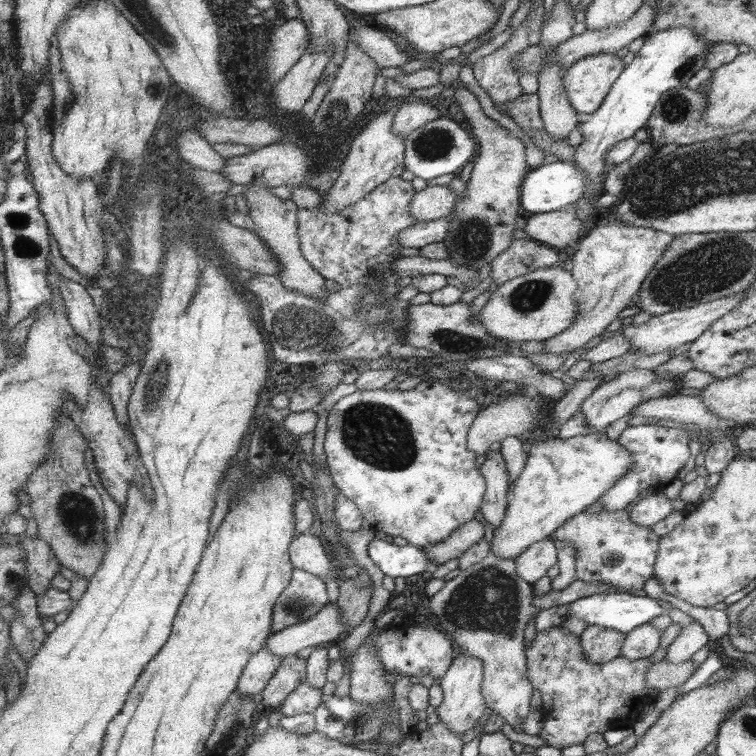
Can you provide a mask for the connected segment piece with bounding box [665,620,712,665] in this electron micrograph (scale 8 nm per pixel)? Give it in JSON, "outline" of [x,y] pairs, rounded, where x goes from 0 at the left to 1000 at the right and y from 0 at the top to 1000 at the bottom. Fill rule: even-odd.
{"outline":[[[918,820],[917,824],[902,831],[899,839],[882,856],[881,874],[892,880],[913,874],[921,862],[938,854],[940,849],[931,829]]]}

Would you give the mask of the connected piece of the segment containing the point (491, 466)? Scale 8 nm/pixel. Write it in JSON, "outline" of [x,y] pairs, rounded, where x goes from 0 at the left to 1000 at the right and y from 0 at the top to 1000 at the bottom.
{"outline":[[[648,597],[643,601],[643,611],[640,611],[634,622],[642,631],[642,656],[636,667],[636,677],[640,687],[651,696],[653,704],[664,696],[664,688],[668,685],[668,680],[672,677],[673,671],[673,627],[669,622],[669,611],[664,603],[661,603],[661,597]]]}

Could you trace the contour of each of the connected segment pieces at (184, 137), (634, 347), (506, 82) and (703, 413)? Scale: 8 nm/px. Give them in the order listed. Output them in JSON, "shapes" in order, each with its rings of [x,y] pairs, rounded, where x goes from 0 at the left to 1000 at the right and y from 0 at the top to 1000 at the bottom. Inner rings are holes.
{"shapes":[[[[253,169],[238,172],[233,180],[237,206],[257,222],[278,228],[294,228],[298,221],[298,212],[291,202],[286,201],[275,184],[267,183],[263,175]]],[[[981,384],[974,389],[956,392],[929,403],[901,407],[881,415],[872,415],[870,418],[862,417],[857,426],[845,431],[839,431],[833,425],[829,425],[825,427],[821,438],[828,450],[835,455],[832,463],[836,466],[853,466],[857,471],[870,468],[872,466],[881,466],[909,452],[919,451],[933,437],[938,435],[938,431],[946,423],[950,423],[974,403],[978,403],[984,393],[985,386]]],[[[693,26],[663,63],[626,85],[626,98],[652,132],[653,140],[677,135],[692,123],[677,75],[701,63],[696,30]]],[[[889,521],[854,529],[843,541],[836,542],[836,546],[841,552],[868,553],[873,557],[889,557],[903,562],[915,561],[942,569],[963,569],[967,566],[963,557],[942,549],[923,524]]]]}

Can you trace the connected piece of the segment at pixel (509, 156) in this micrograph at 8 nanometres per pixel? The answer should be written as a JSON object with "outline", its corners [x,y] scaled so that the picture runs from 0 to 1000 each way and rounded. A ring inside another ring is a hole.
{"outline":[[[614,110],[598,115],[597,120],[623,167],[623,175],[632,188],[632,201],[622,239],[615,243],[614,259],[606,261],[595,283],[593,307],[583,320],[591,325],[598,347],[634,358],[679,323],[677,310],[683,304],[680,291],[688,280],[688,243],[698,233],[698,217],[693,212],[693,190],[643,153],[627,122]]]}

